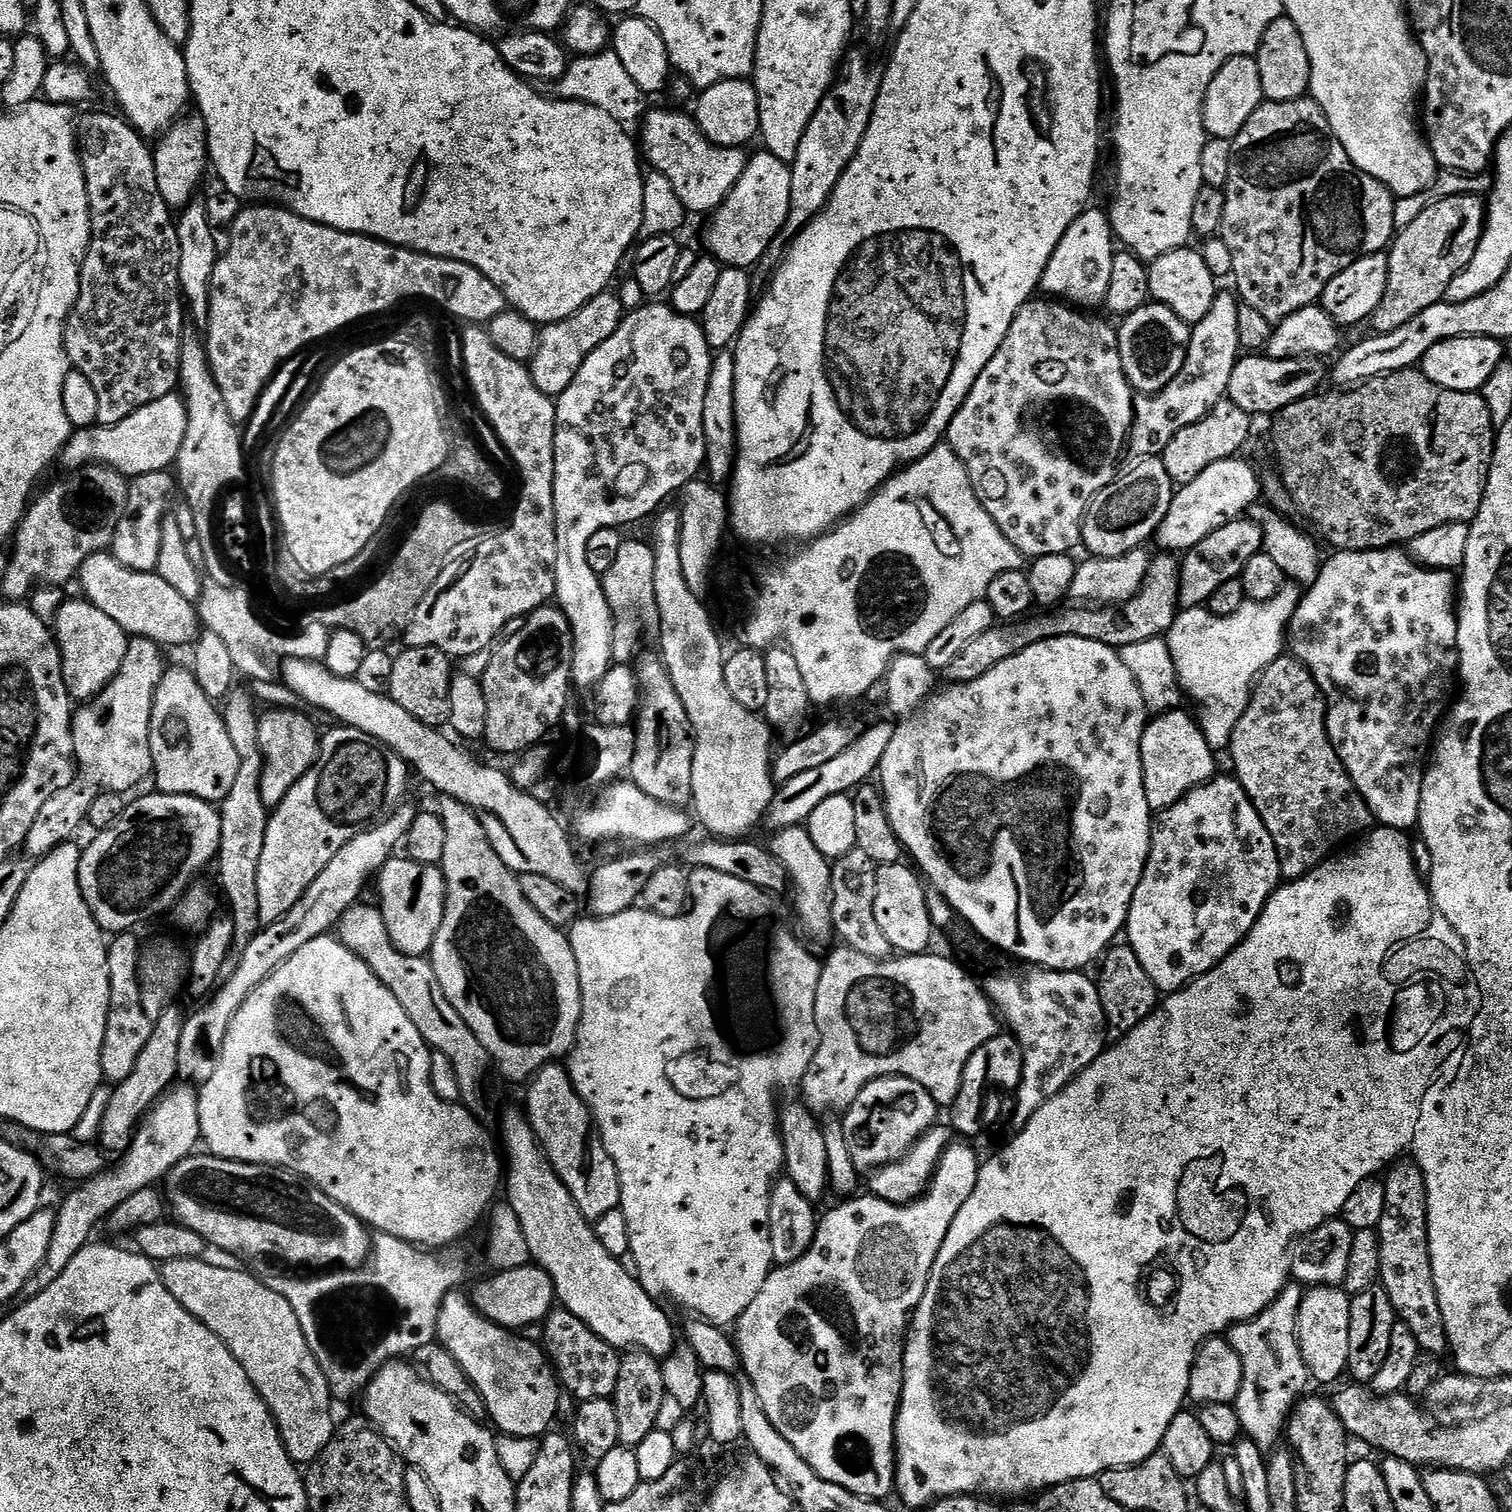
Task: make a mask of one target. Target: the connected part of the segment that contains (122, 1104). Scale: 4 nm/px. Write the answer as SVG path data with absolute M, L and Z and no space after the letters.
M176 1006L168 1008L160 1018L154 1021L152 1033L146 1041L146 1047L138 1057L138 1063L121 1084L112 1089L112 1097L106 1106L106 1115L102 1118L102 1130L98 1144L105 1153L123 1154L128 1151L132 1135L140 1126L141 1120L148 1114L149 1108L164 1095L178 1078L178 1042L182 1042L185 1013L180 1013Z

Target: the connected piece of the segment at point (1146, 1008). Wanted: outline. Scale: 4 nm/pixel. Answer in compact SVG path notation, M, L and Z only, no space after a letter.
M1127 942L1117 943L1109 948L1104 953L1099 968L1096 989L1102 1002L1104 1022L1107 1031L1111 1035L1113 1032L1113 1037L1119 1038L1134 1030L1134 1026L1138 1026L1156 1009L1156 1005L1161 1003L1162 993L1154 986L1154 982L1150 982L1150 974L1146 974L1142 962L1138 962L1138 954L1134 954Z

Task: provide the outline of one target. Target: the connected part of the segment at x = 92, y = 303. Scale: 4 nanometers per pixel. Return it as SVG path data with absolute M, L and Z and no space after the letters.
M88 112L85 116L81 115L78 120L78 144L82 149L88 201L92 207L92 241L82 266L80 293L76 305L72 307L72 313L68 315L68 324L64 327L64 349L68 355L68 363L75 371L86 374L87 380L94 385L94 390L98 394L98 421L102 424L122 422L122 418L130 418L134 410L142 410L142 406L150 406L150 402L158 402L158 398L166 398L177 391L180 382L179 355L182 352L183 332L186 327L186 301L178 278L180 265L178 230L173 209L168 208L166 202L162 202L162 194L158 191L158 174L154 174L153 149L149 141L141 136L123 115L113 112Z

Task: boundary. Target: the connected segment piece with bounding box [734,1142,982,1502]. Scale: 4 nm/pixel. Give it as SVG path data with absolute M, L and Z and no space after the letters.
M953 1142L942 1154L940 1165L936 1167L936 1172L932 1176L932 1181L928 1184L928 1190L924 1195L919 1196L910 1204L891 1204L885 1200L880 1200L877 1196L871 1194L860 1194L855 1198L845 1199L840 1202L837 1208L832 1208L828 1213L819 1217L816 1225L816 1237L812 1243L811 1250L802 1258L798 1258L798 1262L790 1262L789 1264L781 1264L773 1267L771 1274L766 1278L766 1282L762 1286L762 1290L758 1290L758 1298L754 1298L754 1302L750 1302L750 1306L746 1306L746 1310L740 1315L740 1319L734 1325L734 1339L736 1348L740 1351L740 1363L742 1365L743 1375L750 1378L750 1382L758 1390L760 1401L762 1402L762 1410L766 1410L766 1418L770 1418L770 1422L774 1422L774 1430L778 1430L778 1434L782 1434L782 1438L786 1438L786 1442L790 1442L790 1446L794 1446L794 1450L798 1450L798 1454L802 1454L802 1458L806 1458L806 1462L810 1462L810 1466L822 1478L826 1478L826 1482L834 1482L838 1486L842 1486L846 1490L850 1490L856 1496L865 1496L867 1500L887 1501L893 1495L896 1487L896 1470L898 1461L896 1458L896 1415L900 1409L900 1395L902 1394L902 1386L904 1385L904 1341L908 1338L908 1330L912 1322L912 1314L922 1302L922 1294L926 1294L926 1286L930 1278L930 1270L934 1270L934 1258L938 1258L938 1250L942 1250L942 1242L946 1242L946 1234L950 1230L950 1226L954 1222L954 1218L958 1214L958 1210L962 1210L966 1198L970 1198L970 1194L974 1194L974 1186L978 1182L978 1174L982 1163L981 1157L976 1157L976 1152L971 1148L971 1143Z

